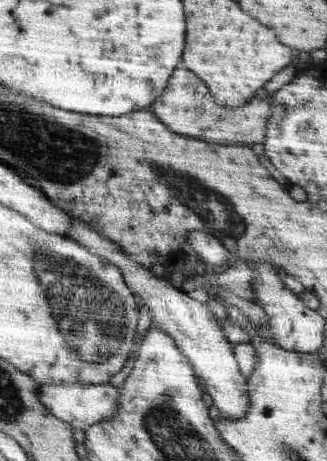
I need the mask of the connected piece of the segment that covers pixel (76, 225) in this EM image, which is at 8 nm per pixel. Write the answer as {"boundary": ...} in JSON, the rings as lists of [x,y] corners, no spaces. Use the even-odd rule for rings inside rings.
{"boundary":[[[79,218],[70,221],[67,237],[120,268],[127,287],[134,295],[139,295],[140,305],[146,305],[151,316],[150,321],[175,340],[175,347],[189,360],[196,377],[203,380],[204,389],[211,395],[212,403],[219,409],[221,415],[233,419],[247,417],[245,416],[249,405],[247,378],[243,377],[235,359],[234,344],[225,337],[222,326],[211,313],[208,304],[187,296],[187,293],[176,284],[157,278],[139,262],[126,256],[126,253],[106,235],[95,231]]]}

